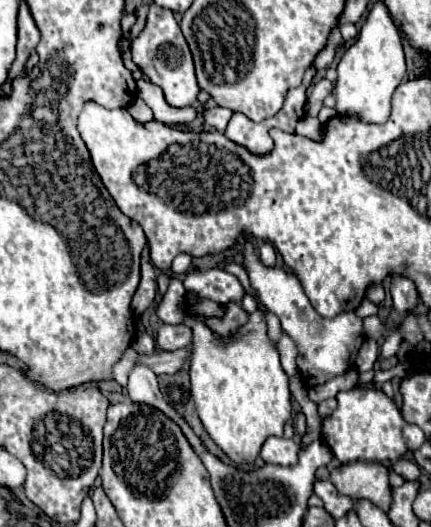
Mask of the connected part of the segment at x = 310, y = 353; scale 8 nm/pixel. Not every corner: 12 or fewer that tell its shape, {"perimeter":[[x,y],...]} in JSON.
{"perimeter":[[245,269],[299,349],[305,387],[345,375],[365,341],[353,311],[321,317],[297,277]]}

